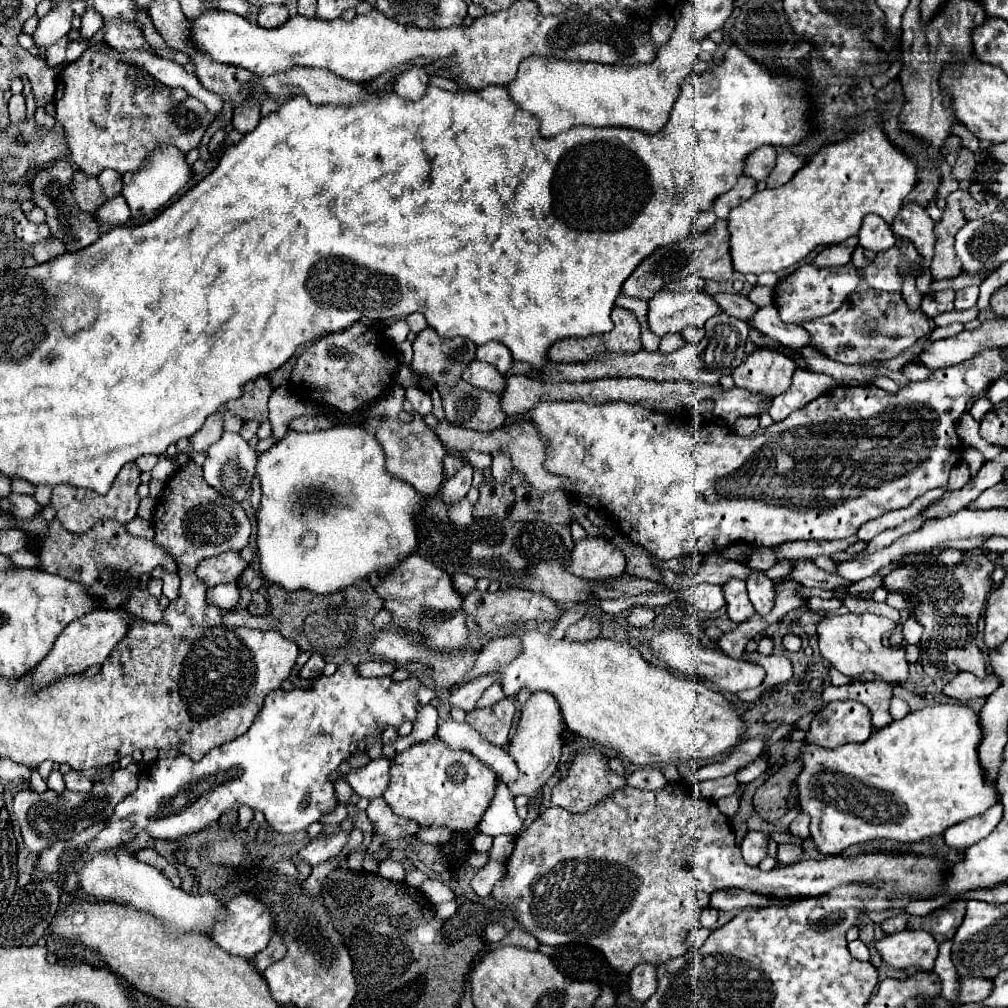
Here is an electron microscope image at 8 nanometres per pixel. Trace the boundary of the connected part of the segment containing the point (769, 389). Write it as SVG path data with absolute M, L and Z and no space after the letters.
M758 348L748 356L744 364L740 364L732 372L732 378L736 386L752 390L752 394L764 394L774 398L790 386L794 370L796 364L782 352Z

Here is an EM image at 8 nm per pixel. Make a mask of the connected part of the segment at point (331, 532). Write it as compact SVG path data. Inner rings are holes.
M340 424L340 426L332 426L328 430L316 430L316 432L292 432L290 430L270 450L258 454L256 476L262 484L262 508L258 510L258 540L256 540L256 554L260 558L260 570L270 582L280 584L286 590L306 588L314 594L332 594L332 592L338 592L346 586L352 586L360 578L368 578L374 572L392 570L396 564L402 562L402 558L406 558L416 548L416 530L414 530L412 516L420 508L422 496L410 484L388 474L384 450L378 446L378 440L360 426Z

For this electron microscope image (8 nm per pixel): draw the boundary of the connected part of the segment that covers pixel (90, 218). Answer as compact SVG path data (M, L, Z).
M58 160L52 166L40 170L34 176L30 188L32 188L32 202L36 206L44 208L44 212L46 212L46 224L50 226L52 236L58 238L60 242L64 242L68 252L78 252L100 238L100 226L98 226L94 214L86 214L86 212L78 210L78 206L72 198L72 192L70 192L72 174L74 174L72 166L66 160Z

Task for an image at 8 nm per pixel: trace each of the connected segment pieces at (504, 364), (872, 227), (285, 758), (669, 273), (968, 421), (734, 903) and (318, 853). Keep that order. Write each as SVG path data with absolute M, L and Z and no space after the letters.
M488 342L488 344L478 346L476 348L476 360L492 364L500 374L504 374L504 370L508 370L512 364L510 350L506 350L506 346L500 342Z
M868 214L862 222L860 234L858 234L860 246L866 250L874 250L874 252L882 252L894 246L896 238L890 232L888 222L884 222L884 218L876 216L876 214Z
M342 664L332 676L320 676L314 680L310 690L294 688L290 692L274 690L266 696L262 710L258 712L254 724L246 734L210 750L202 760L194 762L190 756L178 754L176 758L160 758L152 762L138 780L136 792L126 796L116 808L110 820L98 822L88 830L74 834L74 838L66 842L56 842L48 850L40 852L38 866L32 874L32 882L40 882L40 878L50 878L54 874L68 876L80 870L98 850L114 848L124 844L128 834L148 832L154 840L176 840L186 834L198 832L220 818L222 812L238 808L242 804L252 810L260 810L266 816L266 822L278 832L296 832L306 830L312 822L318 822L322 814L330 812L338 800L334 796L334 784L330 776L336 774L336 768L350 754L366 752L374 740L382 734L386 726L398 728L404 720L414 722L418 698L416 690L420 682L416 678L408 678L404 682L392 682L388 676L384 678L362 678L356 674L352 664Z
M716 220L706 232L700 232L698 236L690 236L682 244L654 250L648 258L642 260L642 264L624 282L622 294L640 300L650 300L658 290L662 290L670 282L686 278L690 274L696 274L704 280L716 280L716 282L728 282L732 278L734 270L732 270L732 256L728 254L728 220Z
M968 412L962 414L962 418L960 418L958 426L956 426L956 432L958 432L960 440L962 440L962 446L970 446L970 448L978 450L980 454L984 454L984 458L994 458L996 454L1000 454L1006 450L1006 448L988 444L988 442L978 434L978 426L980 426L980 424L978 424Z
M726 888L726 890L718 890L712 894L710 906L716 910L738 910L738 908L746 908L746 906L768 906L768 904L776 904L776 902L778 900L762 898L750 890Z
M336 832L336 834L330 834L330 836L318 836L314 838L306 848L302 848L294 858L294 860L306 860L310 866L316 866L324 860L330 860L334 856L338 856L342 852L342 848L348 844L348 838L350 838L350 832Z

